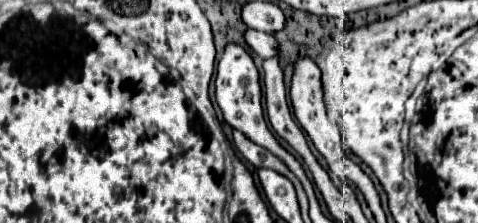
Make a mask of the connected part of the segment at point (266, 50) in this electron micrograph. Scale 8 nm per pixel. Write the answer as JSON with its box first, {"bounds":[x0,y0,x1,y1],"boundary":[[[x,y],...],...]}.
{"bounds":[244,30,278,60],"boundary":[[[246,30],[244,40],[264,60],[278,54],[278,44],[276,44],[276,38],[272,34],[264,34],[260,30]]]}

